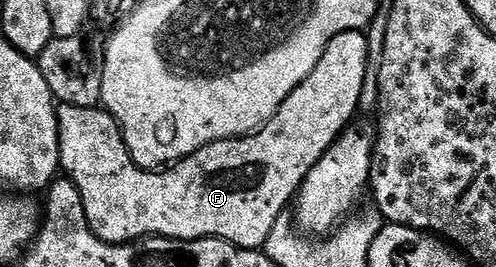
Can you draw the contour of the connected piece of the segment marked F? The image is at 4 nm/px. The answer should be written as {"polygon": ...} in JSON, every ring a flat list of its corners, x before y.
{"polygon":[[351,30,334,36,334,40,330,40,318,68,314,68,314,72,310,72,310,76,306,76,306,80,302,80,302,84,298,84,298,88,294,88,294,92,290,92,290,96,286,96,286,100,280,105,274,117,265,126,261,126,255,134,245,134,242,138,223,138,214,144,206,144,206,148,186,156,171,168,164,168,159,172,143,170,133,160,126,148,124,133,121,132,113,114,109,114,100,106,82,108,81,106,61,105,56,111,58,128,60,129,60,165,63,173,71,178,72,183,82,196,82,204,86,208,86,216,92,225,93,232,107,242,135,242,141,238,181,238,184,242,193,242,196,238,221,238,247,250,260,250,268,241,274,227,281,221,280,213,287,206,289,209,290,203,295,199,300,186,306,180,306,176,314,168,314,164,318,164,318,160,322,160,324,153,339,140,345,130,349,129,351,122,348,121,355,116,356,109,359,108,360,101,364,98,364,85,368,82,368,36,363,30]]}

